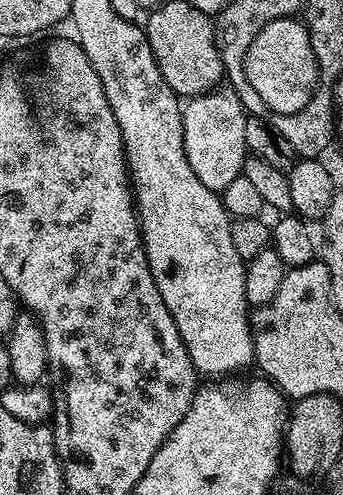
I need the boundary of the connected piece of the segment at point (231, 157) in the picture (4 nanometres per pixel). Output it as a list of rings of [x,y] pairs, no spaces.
[[[220,85],[214,91],[190,96],[182,104],[181,110],[183,144],[189,169],[197,173],[197,181],[201,181],[205,189],[221,193],[225,185],[237,181],[237,177],[243,174],[243,166],[249,158],[245,141],[245,125],[249,116],[243,109],[240,92],[233,90],[230,85]]]

